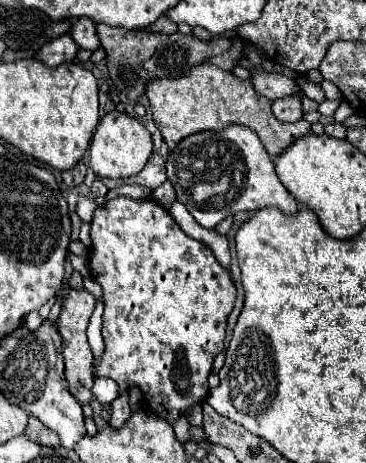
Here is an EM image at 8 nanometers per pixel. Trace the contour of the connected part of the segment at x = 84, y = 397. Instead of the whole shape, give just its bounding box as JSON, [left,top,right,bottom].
[57,282,95,404]

